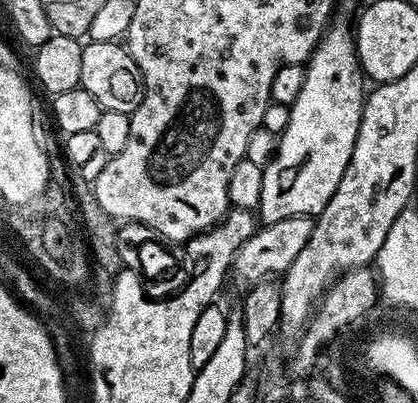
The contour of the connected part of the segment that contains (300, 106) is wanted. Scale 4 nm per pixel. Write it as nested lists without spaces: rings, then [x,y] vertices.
[[[332,22],[319,38],[314,53],[305,64],[301,93],[297,93],[297,101],[293,101],[286,112],[287,124],[283,127],[279,148],[263,171],[257,215],[264,224],[298,215],[315,217],[325,209],[325,205],[329,205],[329,197],[333,197],[337,185],[341,185],[341,177],[349,165],[349,157],[353,157],[353,145],[357,141],[357,129],[361,125],[365,98],[363,83],[365,84],[365,76],[359,65],[359,52],[355,49],[352,24],[350,27],[347,23]]]

